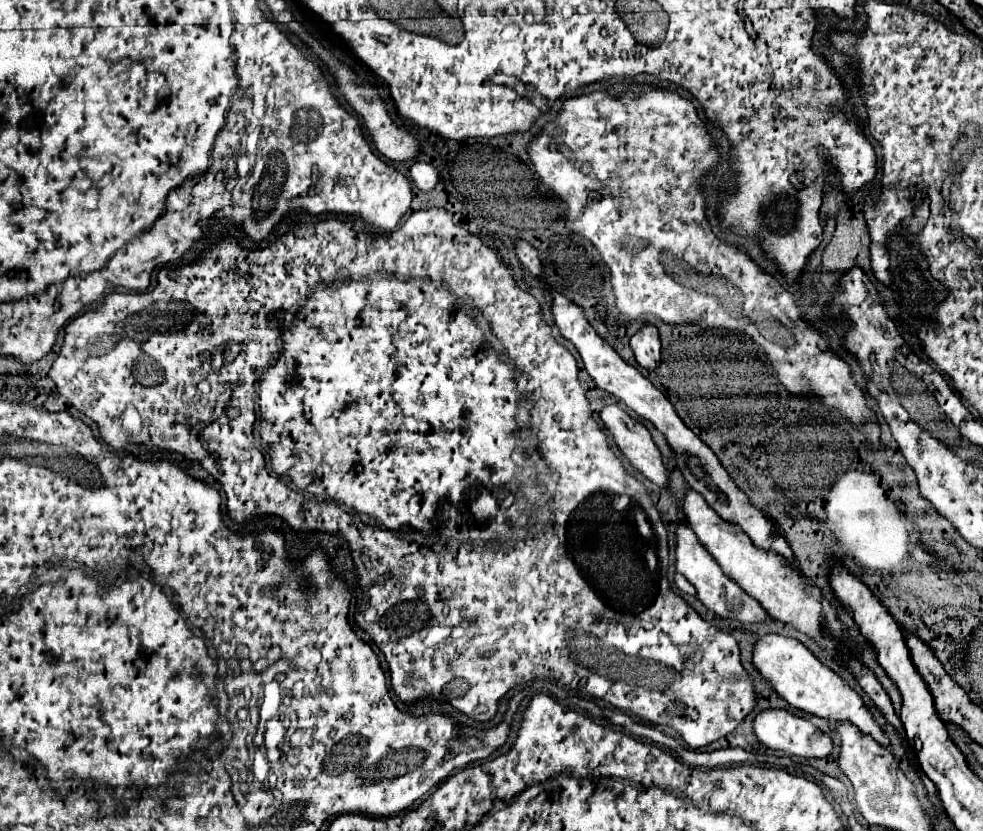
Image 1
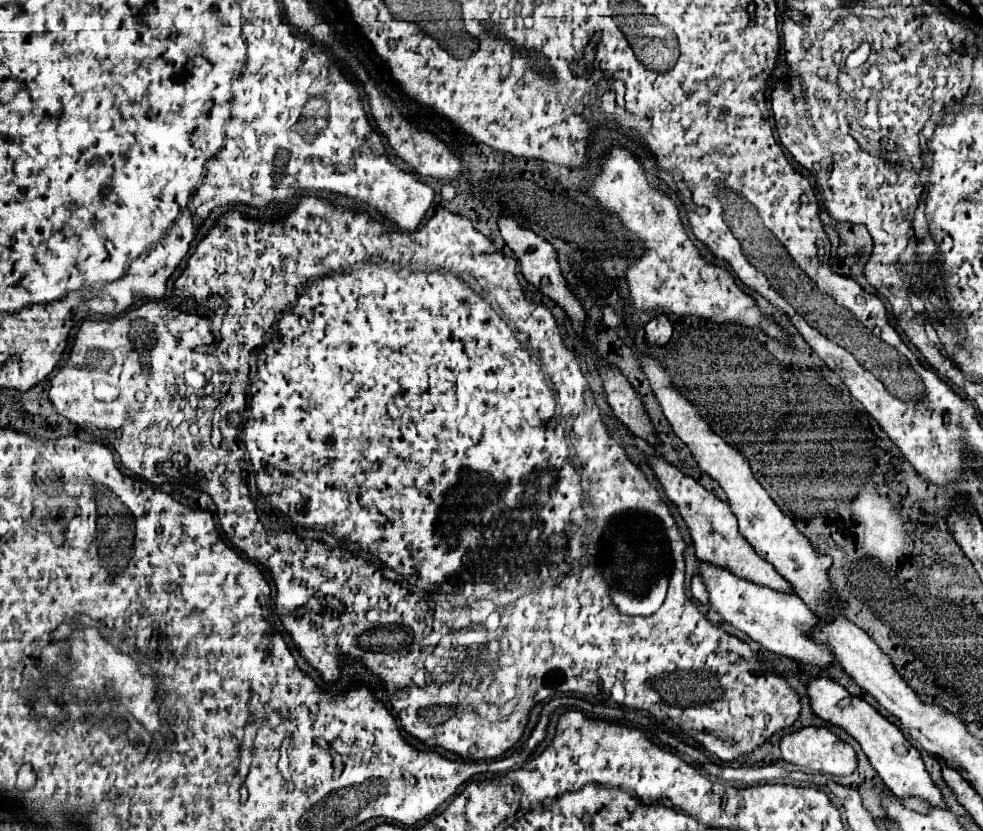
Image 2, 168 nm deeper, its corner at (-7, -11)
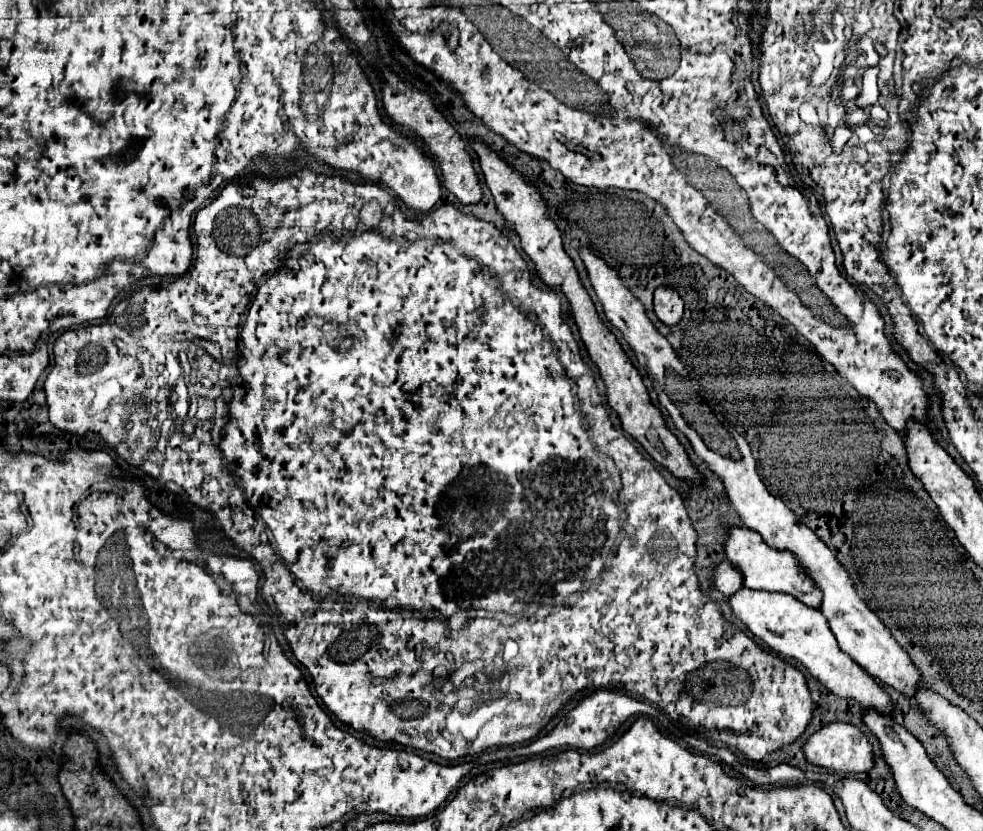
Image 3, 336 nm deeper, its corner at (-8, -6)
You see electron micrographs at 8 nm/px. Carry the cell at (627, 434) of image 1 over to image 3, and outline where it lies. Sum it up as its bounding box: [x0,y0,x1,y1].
[726,526,822,610]

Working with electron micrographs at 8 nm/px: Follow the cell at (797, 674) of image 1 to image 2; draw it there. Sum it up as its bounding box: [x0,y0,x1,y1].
[807,677,945,813]

